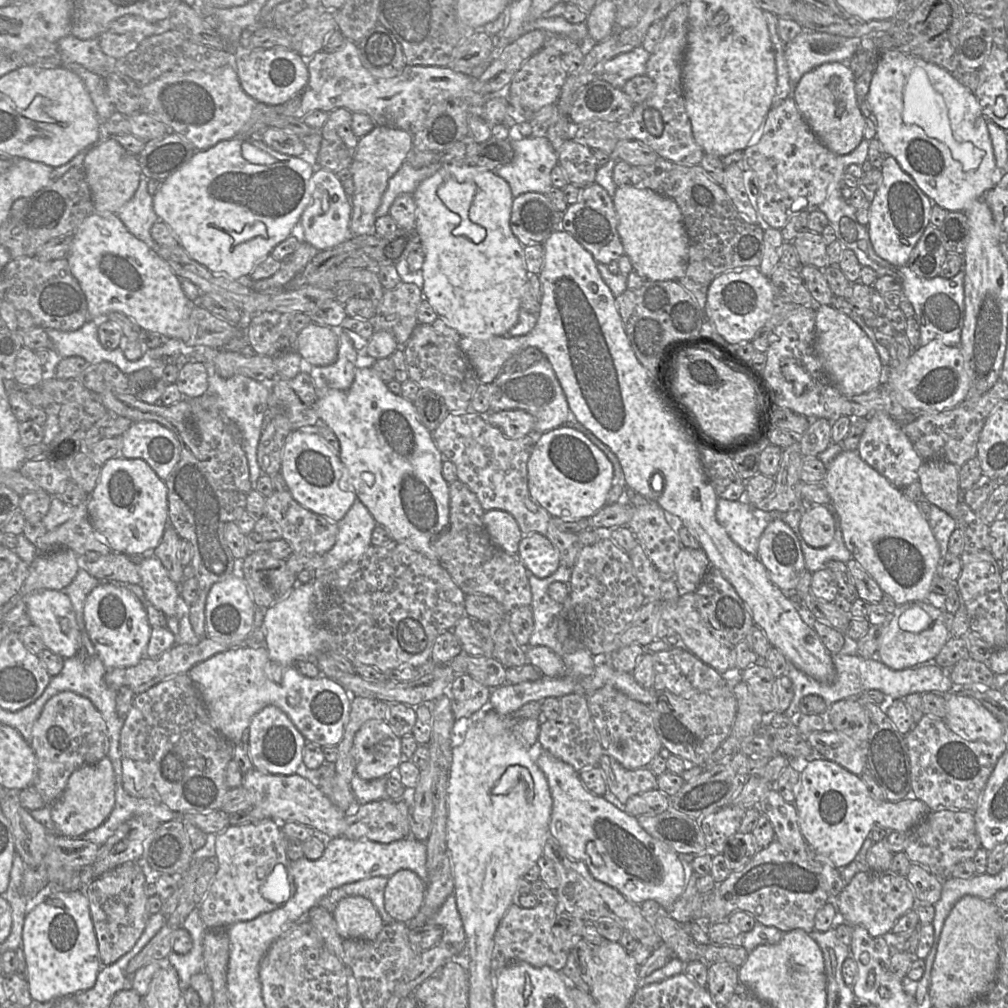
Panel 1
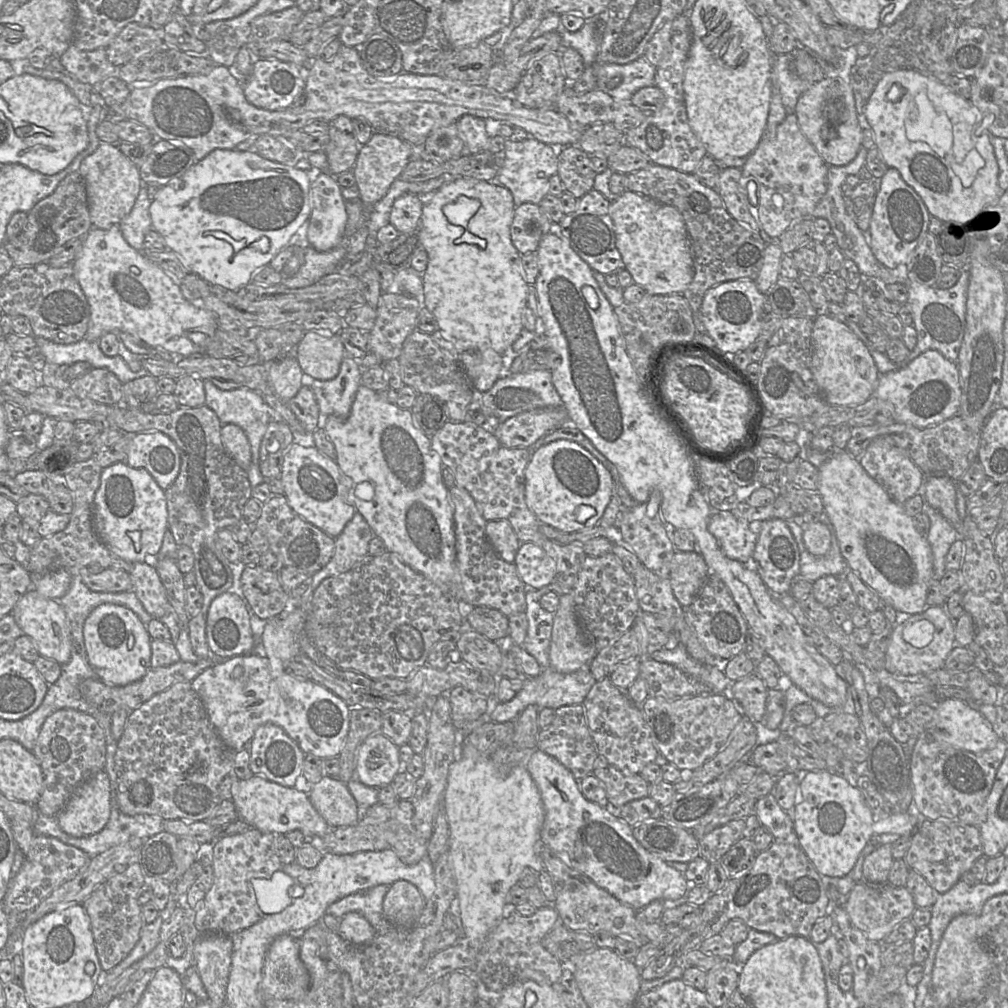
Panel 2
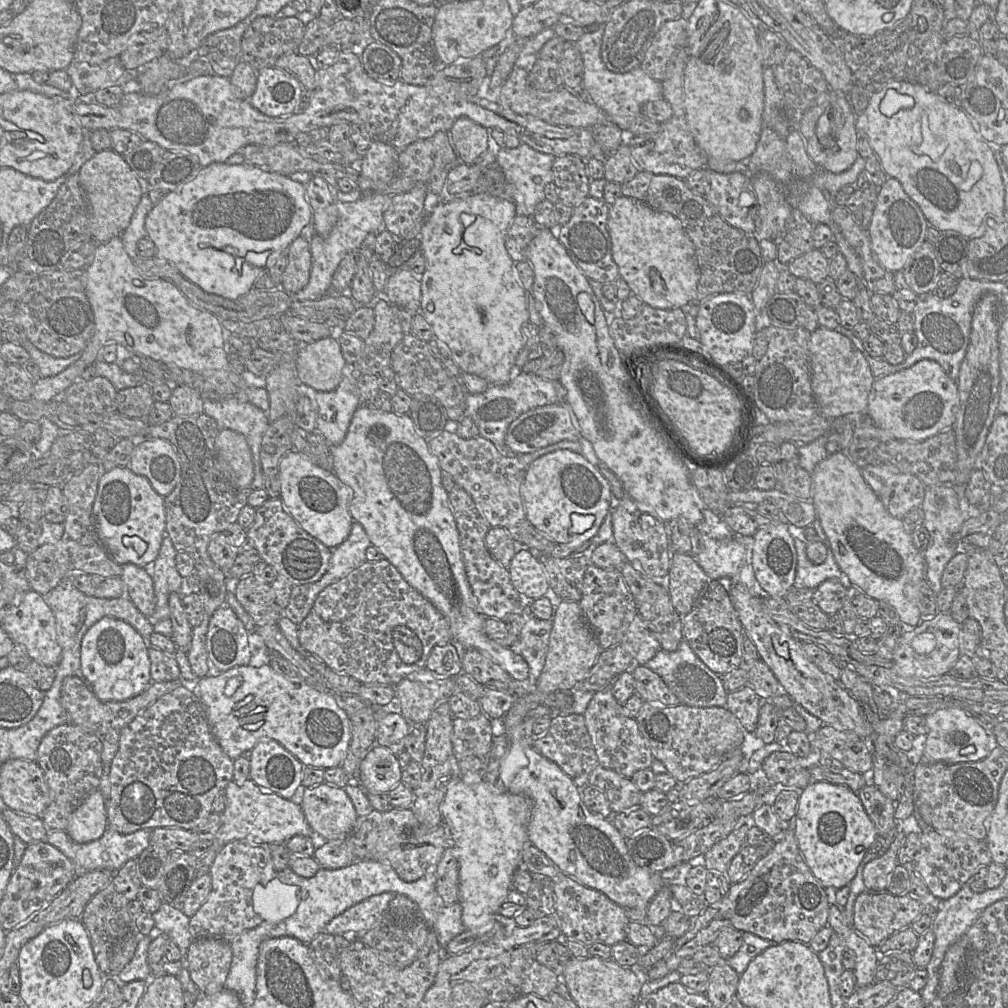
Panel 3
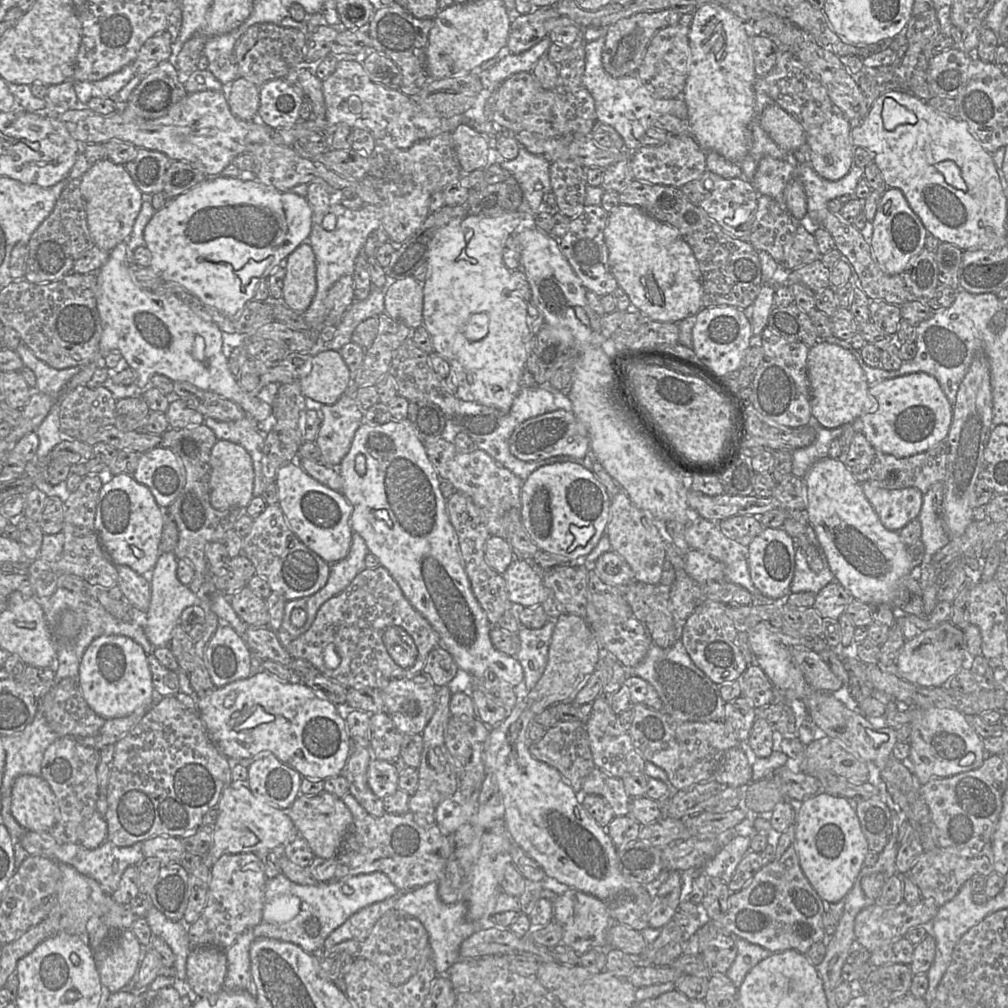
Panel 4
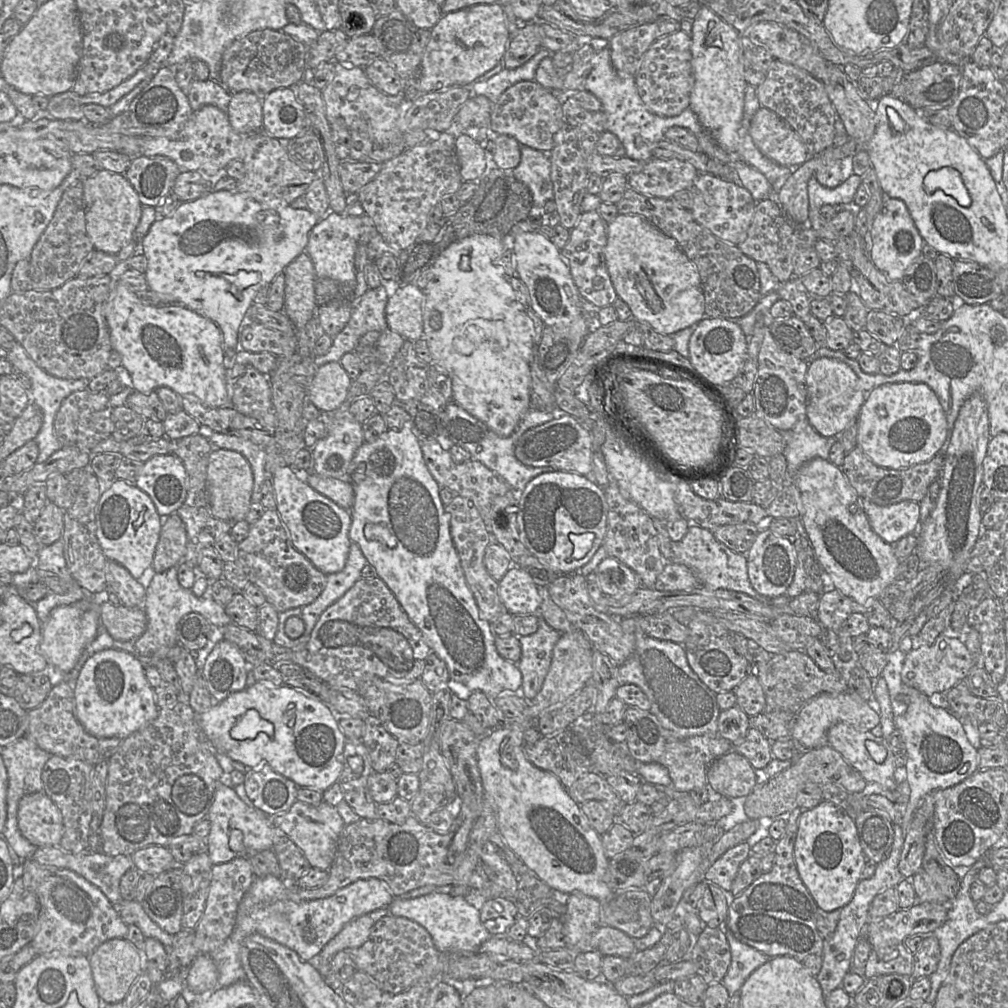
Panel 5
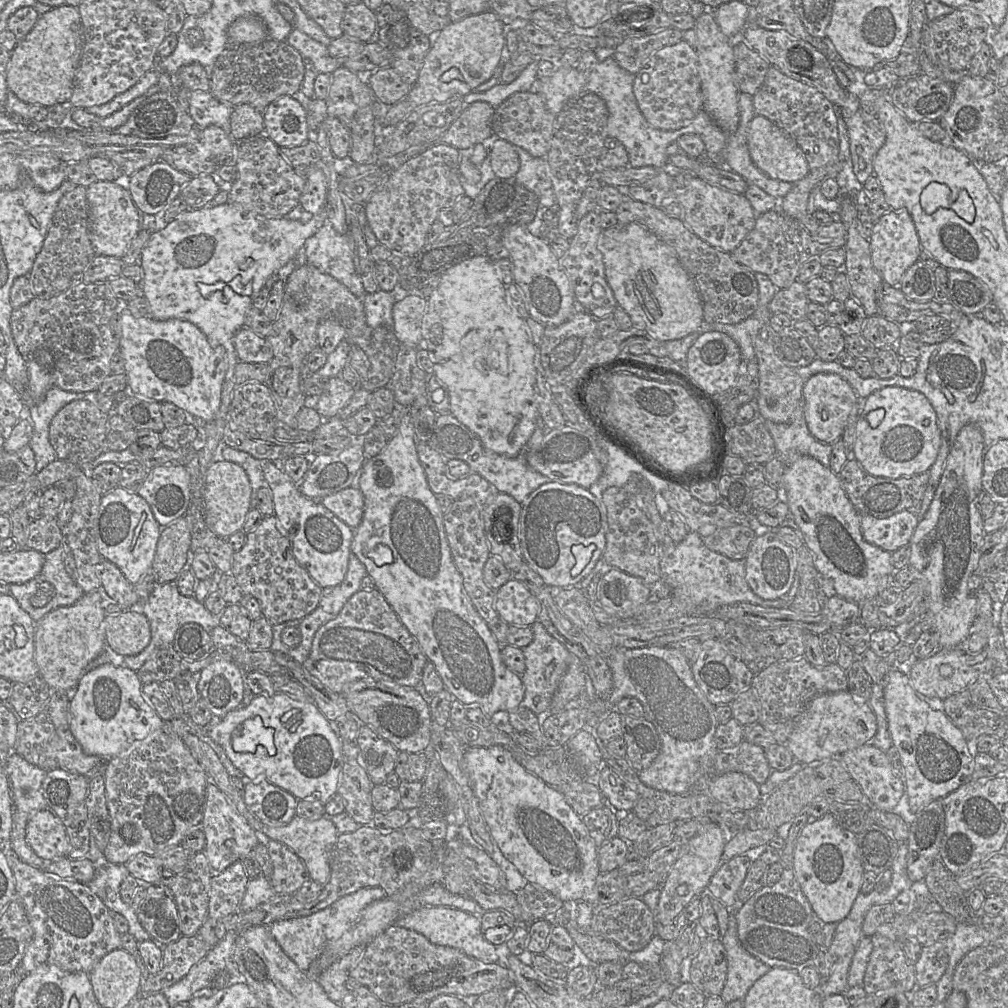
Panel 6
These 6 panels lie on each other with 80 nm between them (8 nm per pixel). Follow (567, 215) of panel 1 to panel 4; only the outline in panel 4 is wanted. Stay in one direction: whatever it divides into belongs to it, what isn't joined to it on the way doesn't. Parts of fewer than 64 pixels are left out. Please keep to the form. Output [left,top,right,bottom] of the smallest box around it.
[559,205,618,297]

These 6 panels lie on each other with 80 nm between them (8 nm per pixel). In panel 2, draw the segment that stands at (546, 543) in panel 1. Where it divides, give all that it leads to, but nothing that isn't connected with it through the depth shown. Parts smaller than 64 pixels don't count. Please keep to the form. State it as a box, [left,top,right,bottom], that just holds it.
[514,542,555,589]

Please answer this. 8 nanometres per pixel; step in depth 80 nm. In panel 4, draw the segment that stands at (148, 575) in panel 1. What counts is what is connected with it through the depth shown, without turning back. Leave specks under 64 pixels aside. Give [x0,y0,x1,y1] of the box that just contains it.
[116,565,151,613]

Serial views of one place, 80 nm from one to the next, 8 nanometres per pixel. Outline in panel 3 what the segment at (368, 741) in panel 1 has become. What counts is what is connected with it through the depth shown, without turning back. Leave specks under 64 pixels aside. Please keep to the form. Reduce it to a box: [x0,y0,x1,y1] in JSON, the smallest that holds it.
[358,746,402,794]

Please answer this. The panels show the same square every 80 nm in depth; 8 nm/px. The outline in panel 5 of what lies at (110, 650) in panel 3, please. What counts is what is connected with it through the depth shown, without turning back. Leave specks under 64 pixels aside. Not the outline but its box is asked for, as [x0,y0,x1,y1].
[74,648,159,739]

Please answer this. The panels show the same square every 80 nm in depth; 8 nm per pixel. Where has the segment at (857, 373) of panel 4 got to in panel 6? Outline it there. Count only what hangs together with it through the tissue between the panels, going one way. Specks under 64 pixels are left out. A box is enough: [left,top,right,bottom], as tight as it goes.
[803,372,860,444]

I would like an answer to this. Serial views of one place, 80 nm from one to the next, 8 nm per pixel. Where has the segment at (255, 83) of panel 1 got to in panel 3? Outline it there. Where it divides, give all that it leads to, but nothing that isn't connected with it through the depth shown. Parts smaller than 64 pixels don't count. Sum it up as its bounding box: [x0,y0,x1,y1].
[249,68,302,117]

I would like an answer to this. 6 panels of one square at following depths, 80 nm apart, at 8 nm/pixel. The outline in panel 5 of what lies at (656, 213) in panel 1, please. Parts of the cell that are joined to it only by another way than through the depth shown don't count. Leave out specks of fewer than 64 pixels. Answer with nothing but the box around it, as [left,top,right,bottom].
[606,214,705,335]

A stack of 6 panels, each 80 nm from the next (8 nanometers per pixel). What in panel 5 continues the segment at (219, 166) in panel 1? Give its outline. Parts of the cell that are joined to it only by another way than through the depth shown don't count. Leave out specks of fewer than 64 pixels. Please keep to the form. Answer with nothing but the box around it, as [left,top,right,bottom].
[142,191,319,400]

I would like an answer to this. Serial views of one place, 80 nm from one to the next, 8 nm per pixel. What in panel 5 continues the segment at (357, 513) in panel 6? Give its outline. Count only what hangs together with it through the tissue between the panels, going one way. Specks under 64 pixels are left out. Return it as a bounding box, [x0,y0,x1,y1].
[300,472,354,513]

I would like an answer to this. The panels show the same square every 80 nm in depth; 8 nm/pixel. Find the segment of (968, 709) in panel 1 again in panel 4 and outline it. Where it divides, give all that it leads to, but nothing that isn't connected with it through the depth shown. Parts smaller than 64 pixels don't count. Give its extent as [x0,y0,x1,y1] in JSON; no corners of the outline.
[910,708,985,785]

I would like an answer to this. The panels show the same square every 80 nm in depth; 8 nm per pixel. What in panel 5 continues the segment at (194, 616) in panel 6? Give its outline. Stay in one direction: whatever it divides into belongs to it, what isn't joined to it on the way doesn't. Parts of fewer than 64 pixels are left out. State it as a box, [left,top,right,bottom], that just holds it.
[78,567,231,665]

